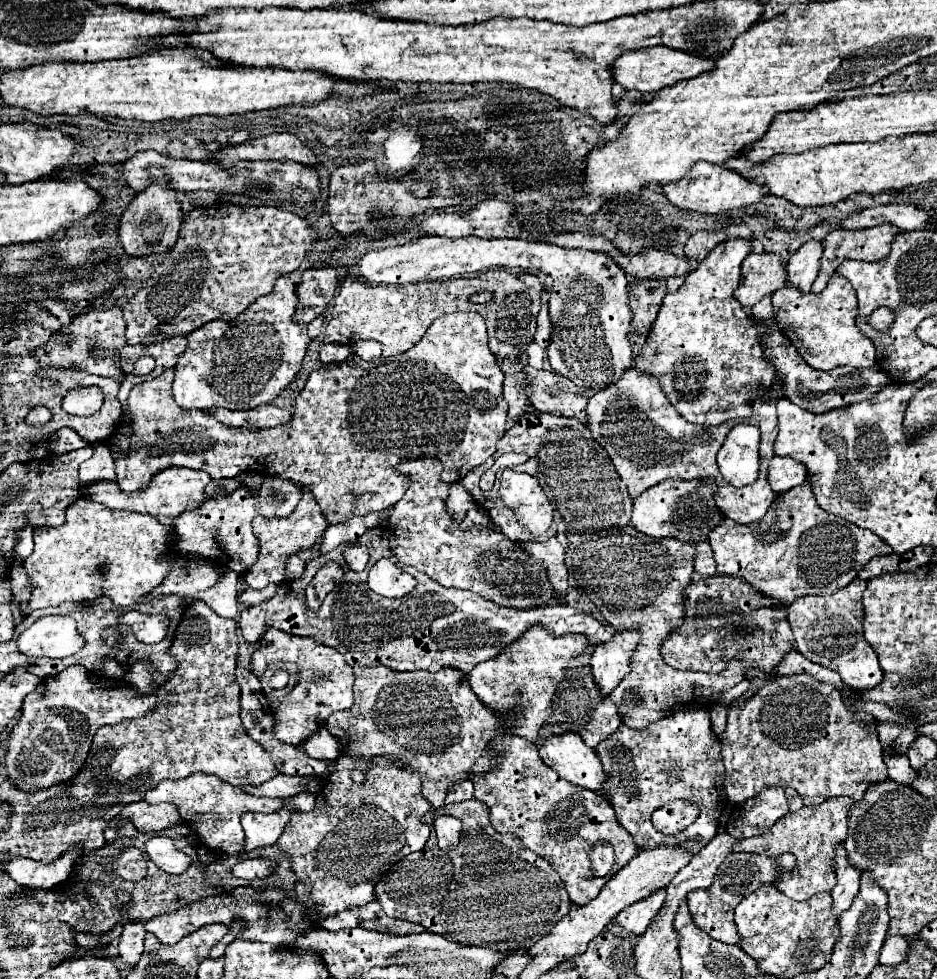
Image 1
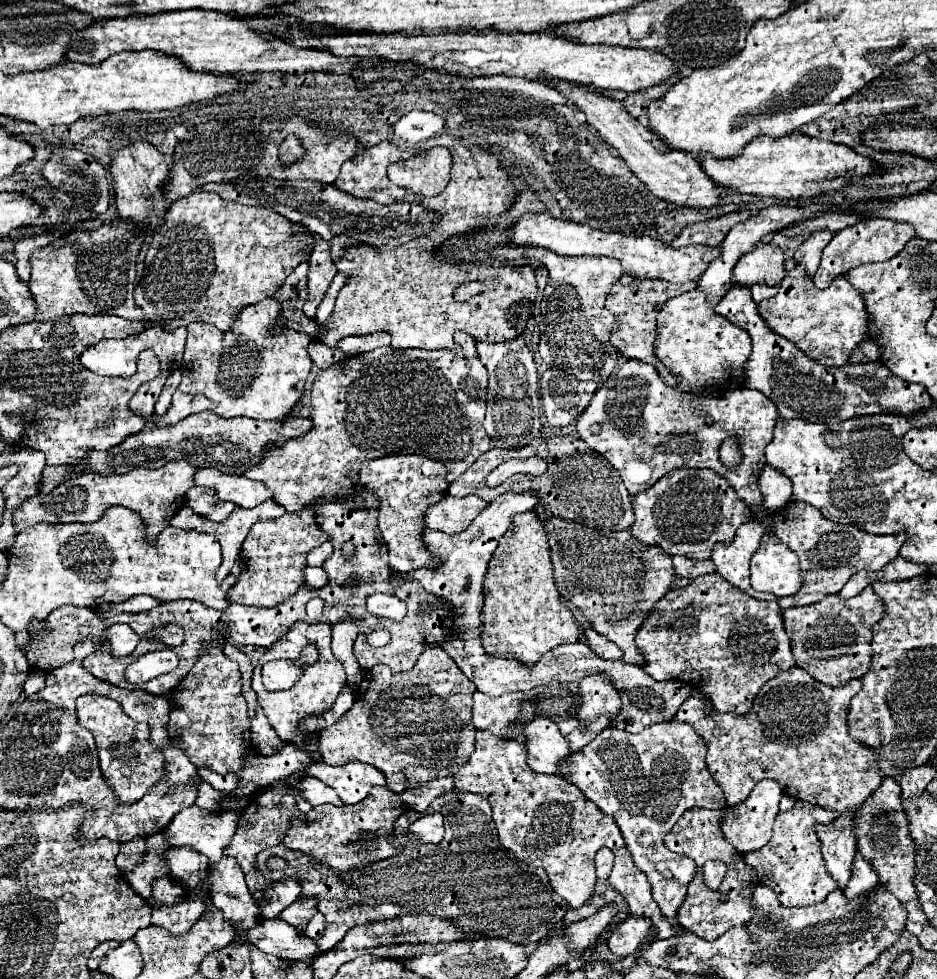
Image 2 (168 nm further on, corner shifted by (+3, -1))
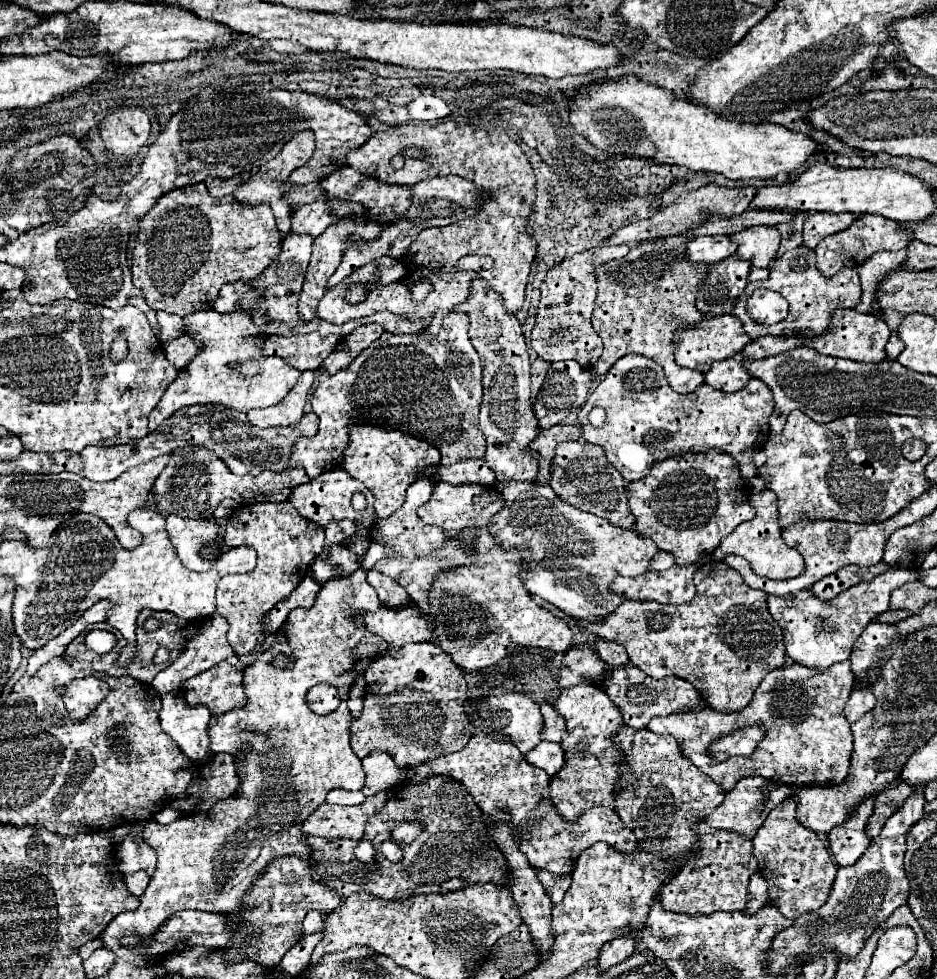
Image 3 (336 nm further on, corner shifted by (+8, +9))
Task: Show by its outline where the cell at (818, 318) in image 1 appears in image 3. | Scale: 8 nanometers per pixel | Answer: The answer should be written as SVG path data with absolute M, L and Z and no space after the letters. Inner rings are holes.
M804 245L786 251L782 257L772 261L770 267L770 277L766 281L756 283L748 283L746 291L742 293L742 297L738 299L738 303L734 305L734 315L742 321L742 325L746 327L746 333L756 339L756 337L764 337L764 335L774 335L774 337L804 337L804 339L812 339L818 335L824 335L832 329L830 321L834 311L838 309L854 309L860 303L862 297L862 289L860 289L860 279L858 279L858 271L856 267L844 267L840 269L836 275L832 277L822 277L816 269L816 257L812 249L806 249ZM766 287L772 289L776 293L780 293L788 305L790 305L790 313L786 319L782 319L776 325L760 325L756 323L746 309L746 301L748 297L757 288Z

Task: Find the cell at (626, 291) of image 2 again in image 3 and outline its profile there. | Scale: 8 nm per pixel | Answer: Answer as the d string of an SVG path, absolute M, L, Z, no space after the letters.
M748 209L734 217L712 217L706 225L700 225L696 231L686 235L674 235L664 239L642 241L630 249L622 259L610 261L598 269L598 295L596 309L592 315L592 327L604 341L604 353L598 363L592 367L592 373L606 373L620 357L628 353L640 353L648 359L654 359L664 371L666 379L678 393L690 393L704 383L702 373L694 373L676 365L674 361L674 325L694 325L702 319L702 313L696 309L696 293L700 281L706 277L708 267L702 263L690 263L682 257L686 241L696 235L732 235L754 225L780 225L794 219L792 211L758 211Z

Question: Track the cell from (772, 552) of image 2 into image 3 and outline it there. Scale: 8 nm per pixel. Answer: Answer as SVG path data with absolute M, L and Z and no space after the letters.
M764 491L758 495L750 497L750 505L756 511L756 517L750 521L742 521L742 525L738 525L738 529L734 529L734 533L730 533L728 537L722 539L722 545L712 553L712 559L722 561L726 555L734 553L744 557L752 571L760 577L768 577L768 579L794 579L798 575L804 573L804 559L802 555L798 555L796 549L788 547L784 543L784 539L780 537L780 525L778 525L778 507L776 507L776 497L772 491Z

